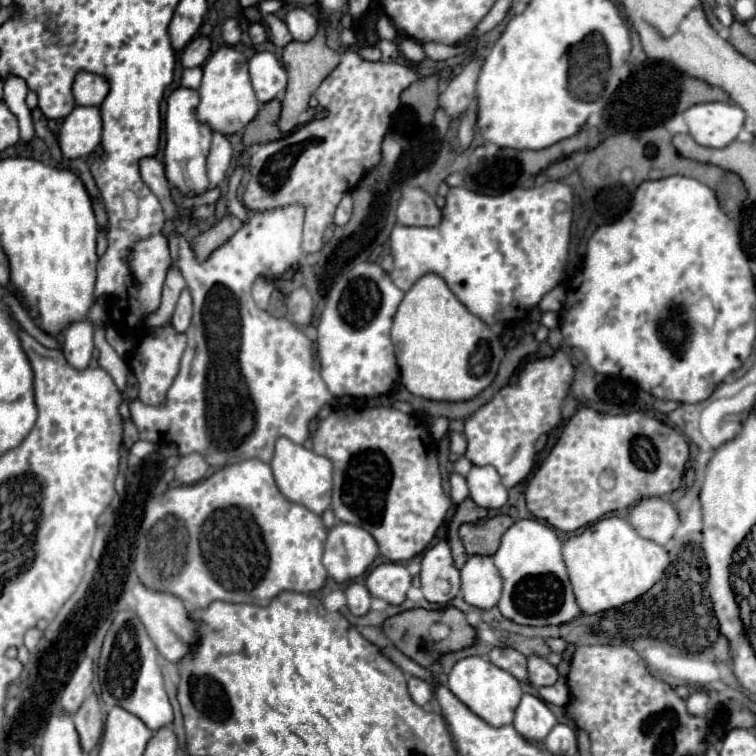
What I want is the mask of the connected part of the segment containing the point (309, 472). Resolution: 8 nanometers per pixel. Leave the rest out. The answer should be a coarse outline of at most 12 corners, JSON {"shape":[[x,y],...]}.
{"shape":[[276,440],[278,490],[322,514],[330,508],[332,462]]}

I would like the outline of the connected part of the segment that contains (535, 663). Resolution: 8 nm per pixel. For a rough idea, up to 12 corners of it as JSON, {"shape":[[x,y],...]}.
{"shape":[[528,656],[528,680],[552,686],[558,670],[540,656]]}

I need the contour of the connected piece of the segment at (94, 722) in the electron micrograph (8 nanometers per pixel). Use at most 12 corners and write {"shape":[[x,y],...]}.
{"shape":[[94,694],[76,712],[74,726],[88,754],[104,728]]}

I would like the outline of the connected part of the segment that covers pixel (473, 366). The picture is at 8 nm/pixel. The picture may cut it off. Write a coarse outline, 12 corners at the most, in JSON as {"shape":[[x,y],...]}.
{"shape":[[424,274],[392,324],[402,384],[470,400],[498,336]]}

